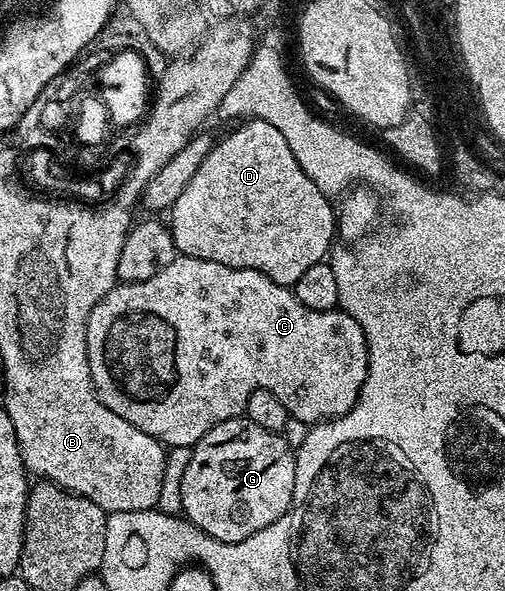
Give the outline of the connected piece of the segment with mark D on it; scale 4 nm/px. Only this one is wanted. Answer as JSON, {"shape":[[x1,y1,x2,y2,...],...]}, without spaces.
{"shape":[[249,118,230,136,210,147,199,170,195,170,195,178,187,182,183,194,179,194,173,204,171,215,173,241,180,255,203,258,207,262,223,262,223,266,232,268,259,270,267,274,271,282,286,286,299,282,309,267,322,263,330,255,334,247,333,236,335,240,337,232,334,201,325,196,323,190,307,178,303,166,295,162,287,138,283,138,271,122,256,118]]}

